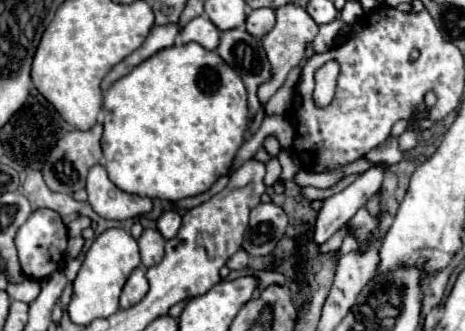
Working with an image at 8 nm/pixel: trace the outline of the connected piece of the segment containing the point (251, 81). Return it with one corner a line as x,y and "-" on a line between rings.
243,26
233,28
221,34
217,54
229,66
233,66
233,70
237,70
237,74
245,82
245,88
249,92
248,118
249,122
252,122
257,110
261,108
257,88
271,78
271,66
265,56
265,50
261,48
261,42
251,36

